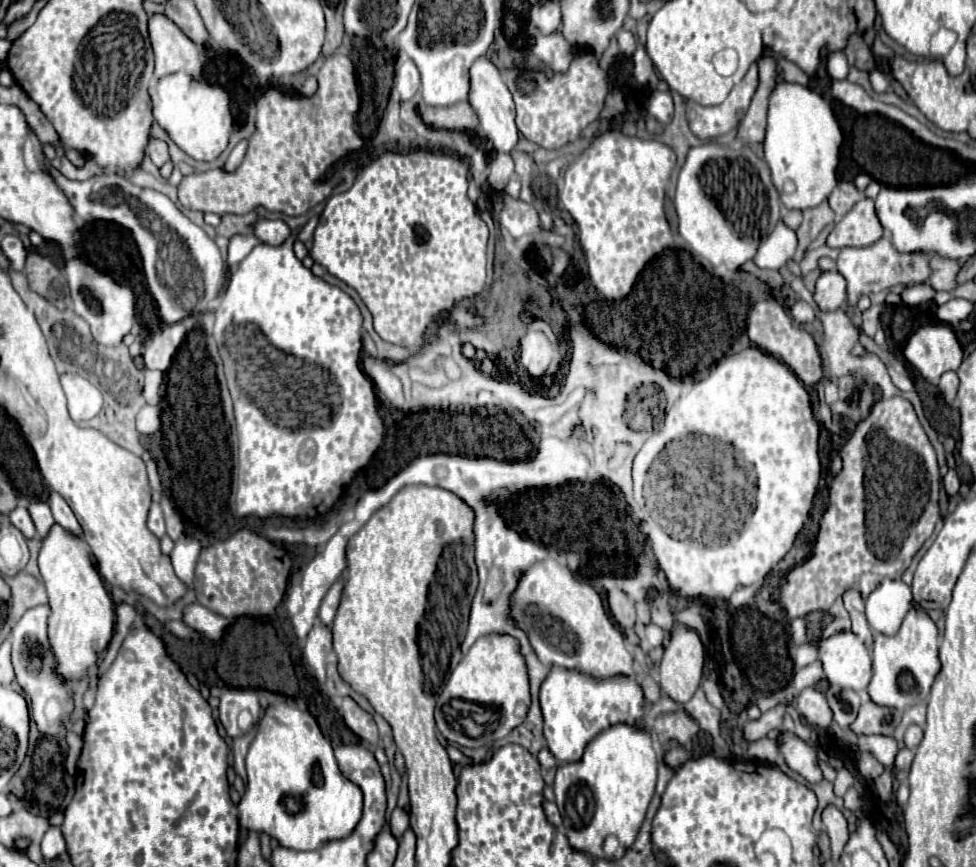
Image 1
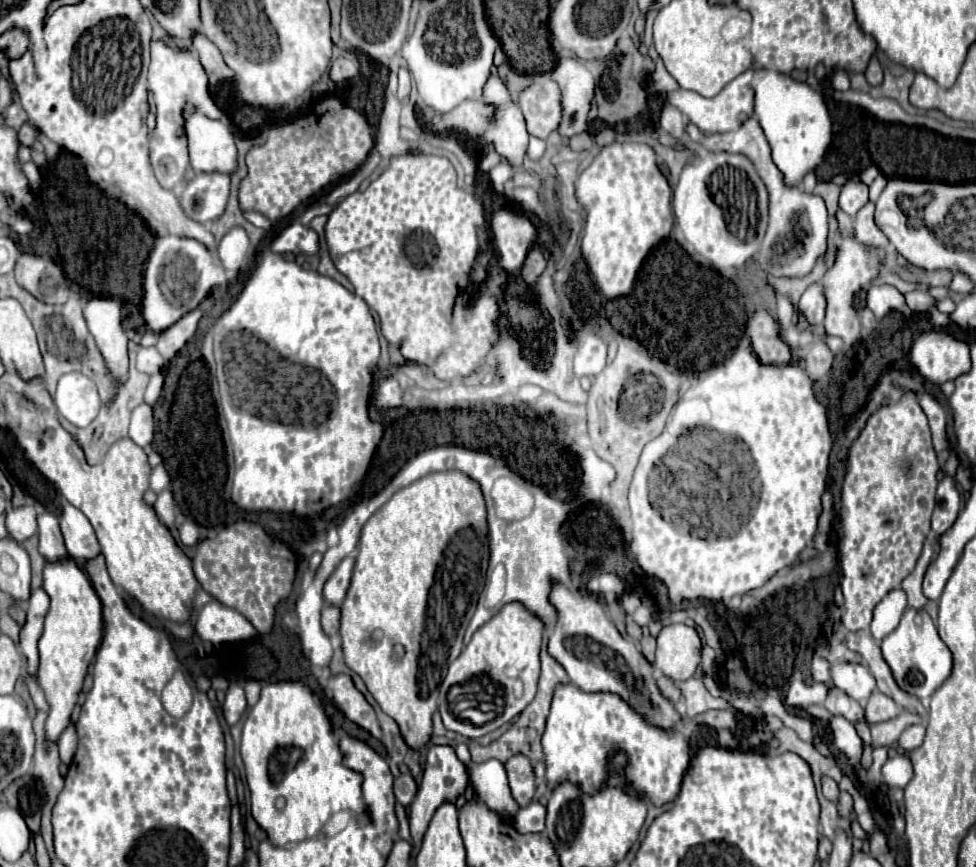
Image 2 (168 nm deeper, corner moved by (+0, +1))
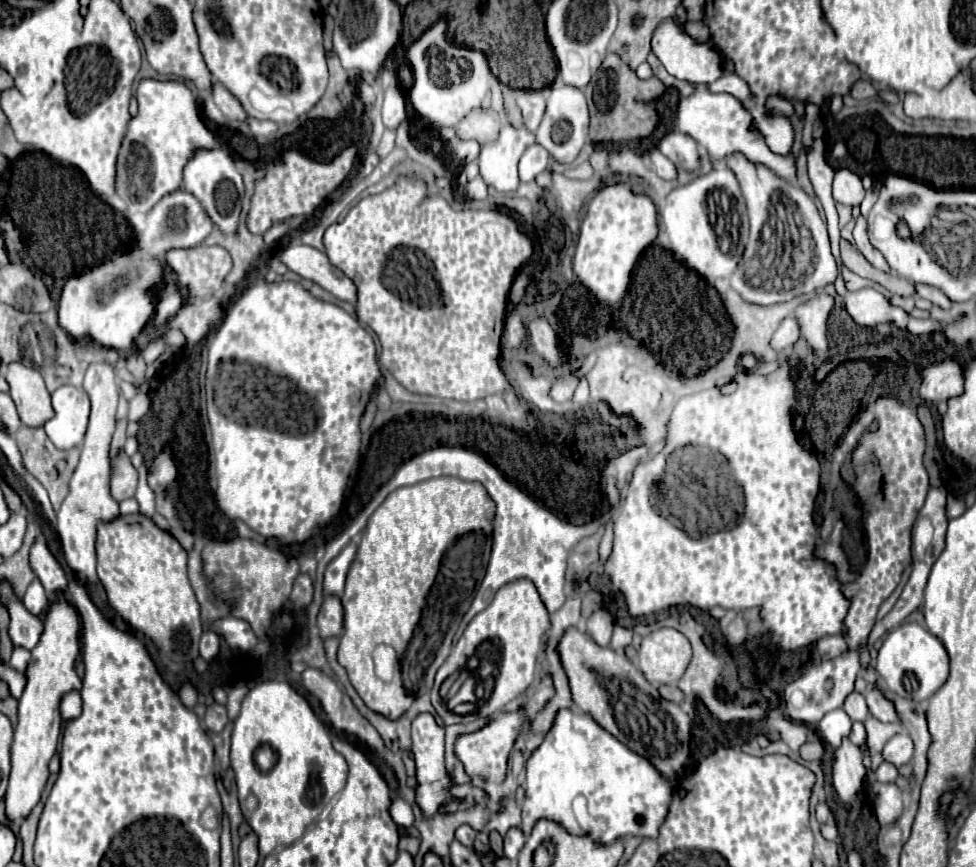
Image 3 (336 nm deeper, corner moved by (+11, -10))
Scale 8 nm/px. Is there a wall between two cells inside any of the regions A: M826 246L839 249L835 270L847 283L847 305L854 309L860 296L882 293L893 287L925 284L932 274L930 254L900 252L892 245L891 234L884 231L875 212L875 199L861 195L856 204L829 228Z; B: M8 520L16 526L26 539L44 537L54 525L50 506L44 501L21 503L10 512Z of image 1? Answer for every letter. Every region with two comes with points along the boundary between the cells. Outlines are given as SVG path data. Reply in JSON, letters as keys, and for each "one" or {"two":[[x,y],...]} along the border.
{"A":{"two":[[884,231],[881,236],[869,245],[849,246],[839,249]]},"B":{"two":[[26,504],[27,512],[38,536]]}}

